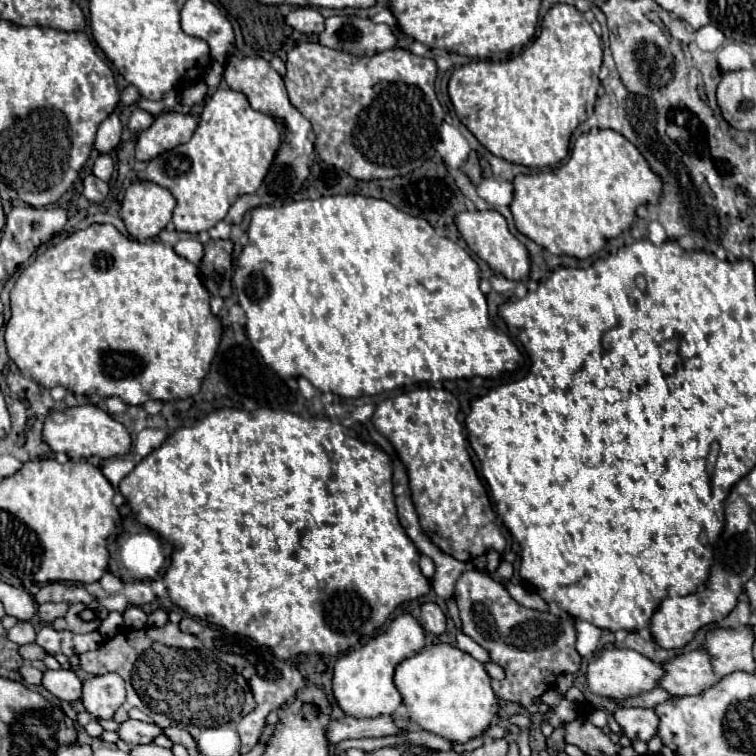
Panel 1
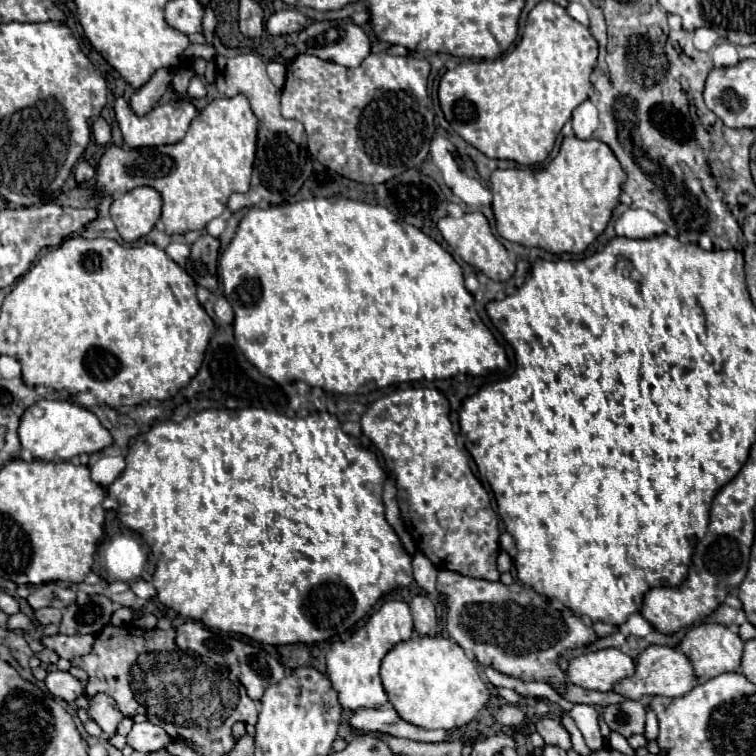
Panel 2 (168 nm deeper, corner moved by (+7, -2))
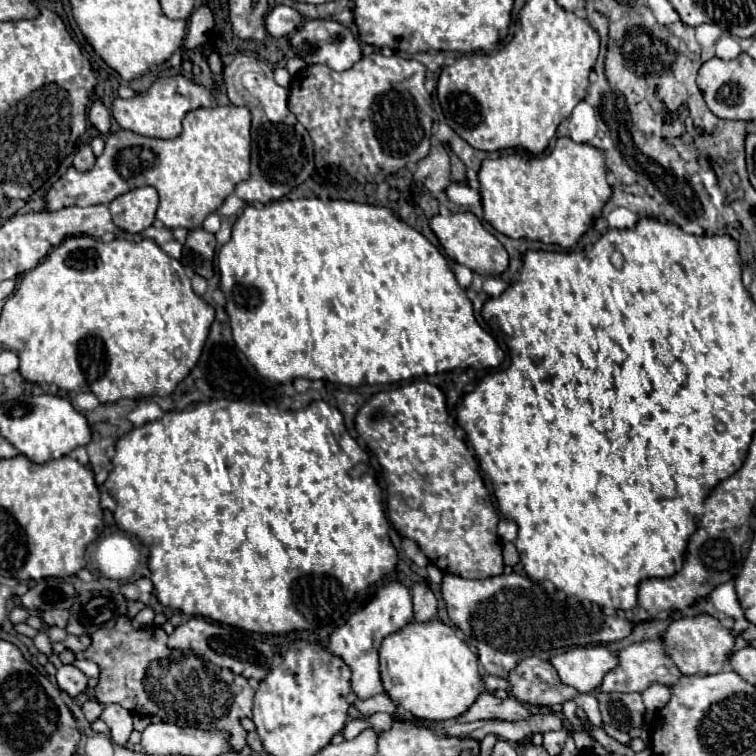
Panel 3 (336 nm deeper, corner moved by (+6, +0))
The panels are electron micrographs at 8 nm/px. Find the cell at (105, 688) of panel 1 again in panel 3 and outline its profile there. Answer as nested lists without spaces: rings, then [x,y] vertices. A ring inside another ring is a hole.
[[[105,705],[103,713],[101,713],[101,719],[109,725],[111,729],[111,739],[117,743],[117,745],[125,745],[131,731],[133,731],[133,719],[131,719],[131,713],[127,709],[123,709],[121,705]]]

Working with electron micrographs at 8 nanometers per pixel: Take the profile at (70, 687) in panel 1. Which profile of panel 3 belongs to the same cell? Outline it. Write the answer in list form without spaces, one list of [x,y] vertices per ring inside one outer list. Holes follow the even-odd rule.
[[[63,665],[61,669],[57,669],[57,675],[55,677],[57,677],[57,685],[69,697],[77,697],[87,687],[87,677],[79,669],[75,669],[73,665]]]

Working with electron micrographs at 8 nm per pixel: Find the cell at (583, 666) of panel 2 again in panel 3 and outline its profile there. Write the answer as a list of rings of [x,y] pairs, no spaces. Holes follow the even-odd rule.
[[[603,645],[571,647],[555,655],[551,665],[557,669],[561,681],[579,689],[581,693],[593,693],[601,687],[603,677],[619,665],[617,653]]]

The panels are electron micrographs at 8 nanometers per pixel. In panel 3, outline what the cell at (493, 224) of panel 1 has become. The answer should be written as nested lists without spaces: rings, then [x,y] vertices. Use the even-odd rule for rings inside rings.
[[[471,211],[453,213],[449,217],[435,215],[429,221],[429,225],[431,225],[433,233],[437,235],[439,243],[443,245],[445,253],[453,261],[469,267],[473,273],[479,273],[479,275],[485,275],[485,277],[497,277],[497,275],[501,275],[509,267],[509,255],[507,255],[505,247],[481,225],[477,215],[473,215]]]

